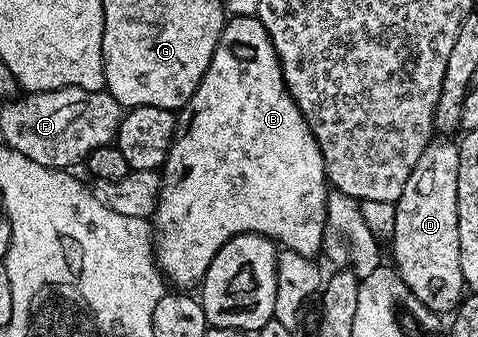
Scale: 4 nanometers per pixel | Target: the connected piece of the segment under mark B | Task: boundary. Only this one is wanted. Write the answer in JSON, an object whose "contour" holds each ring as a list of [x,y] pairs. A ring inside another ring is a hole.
{"contour":[[[232,16],[224,23],[224,31],[220,33],[218,44],[214,48],[214,56],[194,92],[194,96],[179,111],[176,124],[176,135],[172,141],[172,147],[168,153],[168,159],[162,167],[162,181],[160,184],[160,199],[156,205],[154,215],[154,230],[160,235],[154,238],[154,261],[160,267],[160,273],[169,283],[176,288],[192,288],[203,283],[206,268],[210,268],[210,260],[231,238],[237,238],[239,234],[260,234],[264,238],[270,238],[285,250],[298,252],[304,258],[315,259],[321,253],[324,245],[324,221],[326,220],[326,204],[330,187],[324,177],[324,161],[316,143],[316,137],[312,129],[306,124],[298,104],[290,96],[290,92],[284,87],[284,73],[280,70],[280,61],[276,55],[274,44],[266,32],[266,28],[260,22],[259,17],[242,18]]]}

